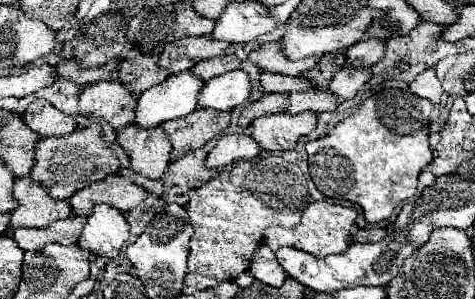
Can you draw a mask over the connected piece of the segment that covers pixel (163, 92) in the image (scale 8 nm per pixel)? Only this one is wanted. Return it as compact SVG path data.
M192 71L170 75L160 85L144 91L138 97L136 125L150 129L168 119L180 119L198 107L198 95L204 81Z

